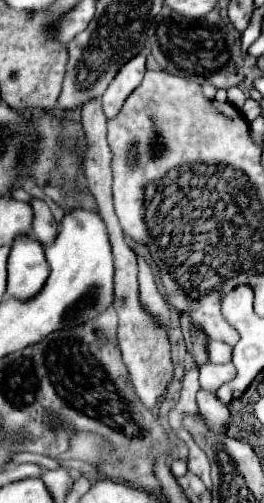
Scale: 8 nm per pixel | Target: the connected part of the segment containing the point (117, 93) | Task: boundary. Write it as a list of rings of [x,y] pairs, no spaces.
[[[142,52],[136,54],[134,58],[130,58],[130,62],[126,62],[118,70],[118,74],[112,78],[112,82],[108,84],[108,88],[102,96],[102,106],[104,106],[106,118],[112,118],[114,114],[118,114],[120,106],[124,104],[124,98],[128,98],[128,94],[142,82],[144,70],[146,70],[146,56]]]

